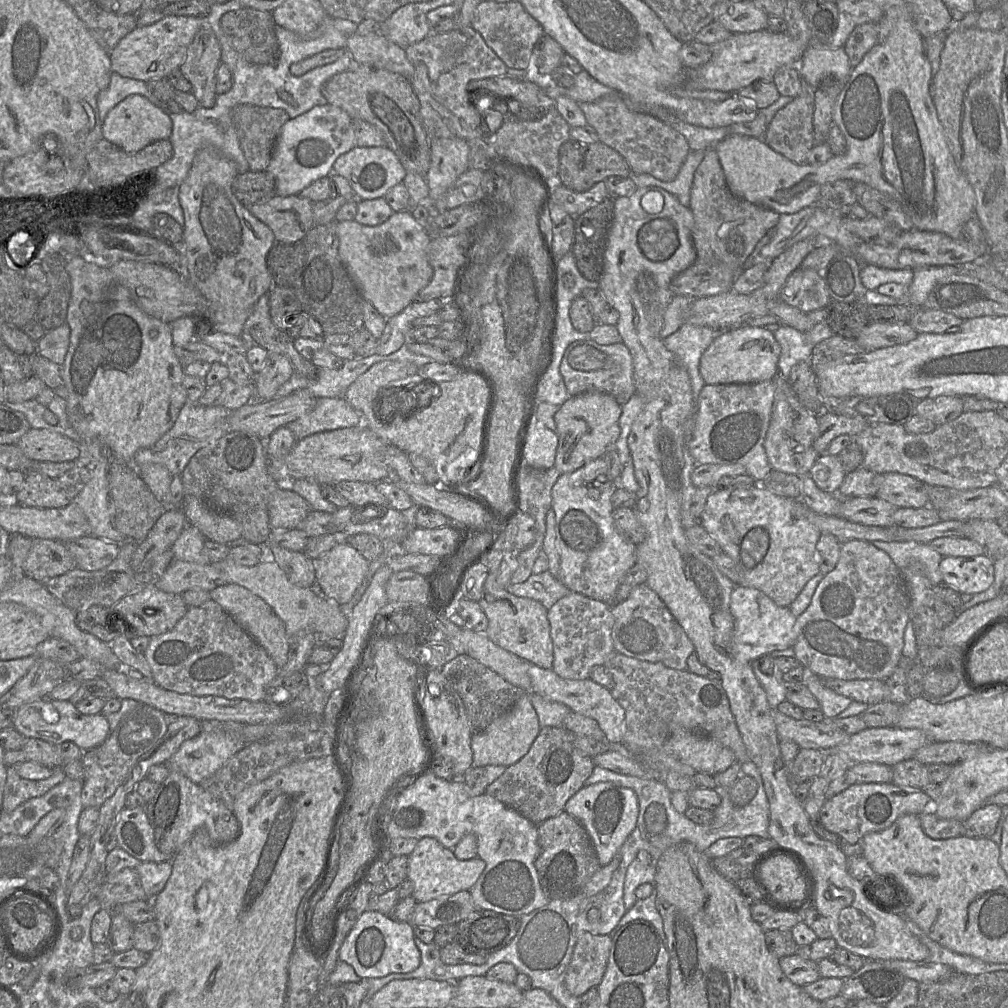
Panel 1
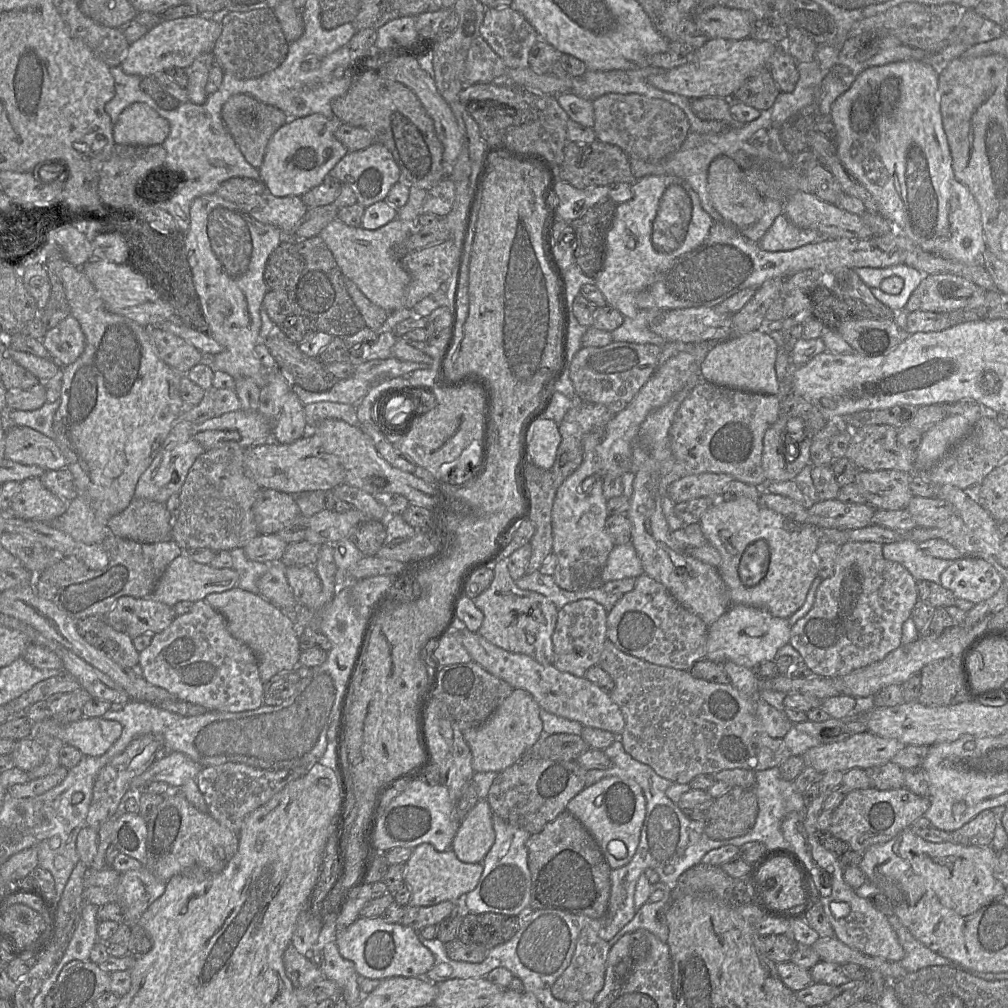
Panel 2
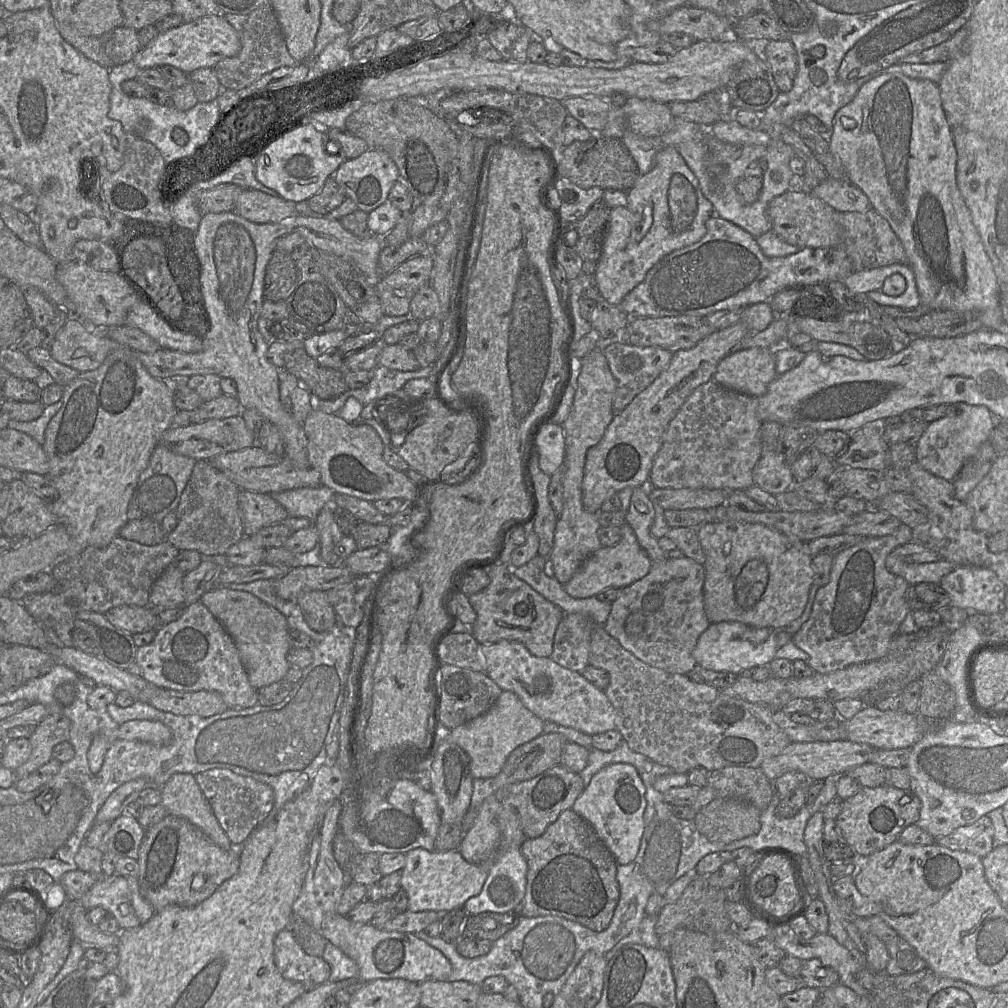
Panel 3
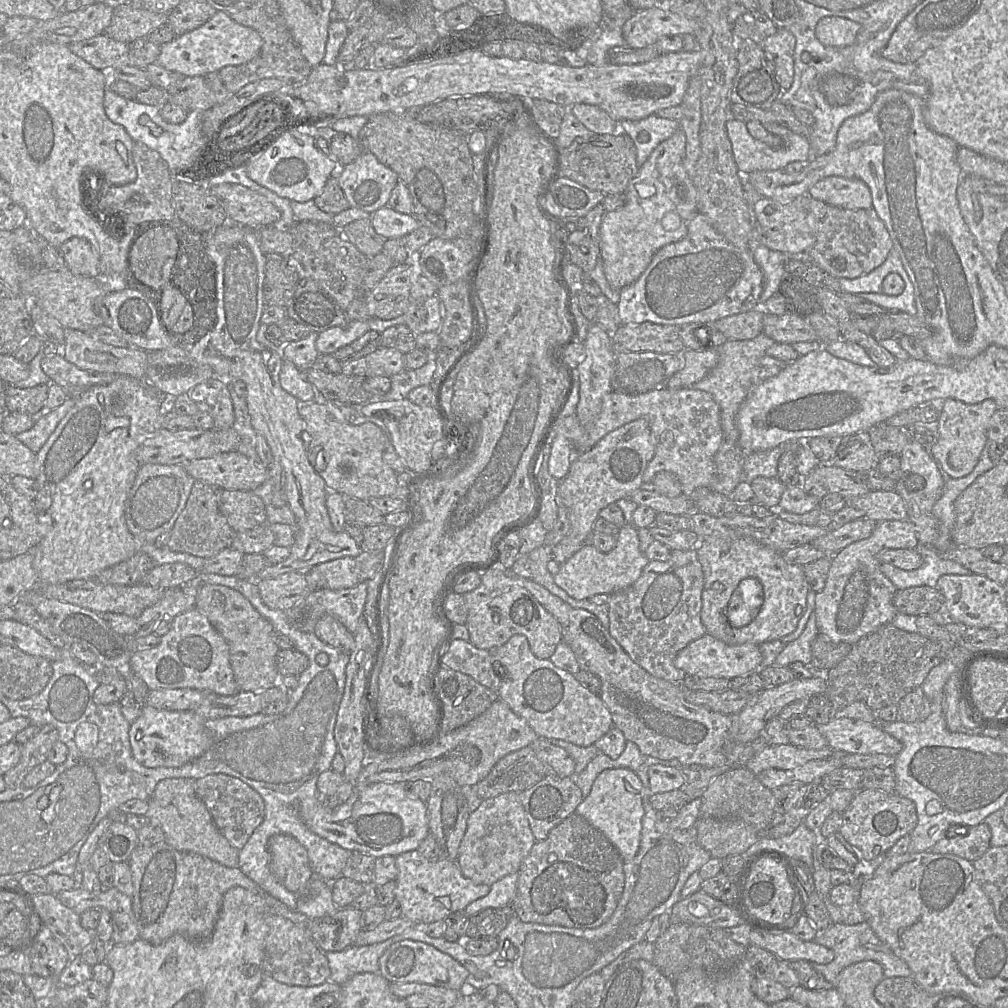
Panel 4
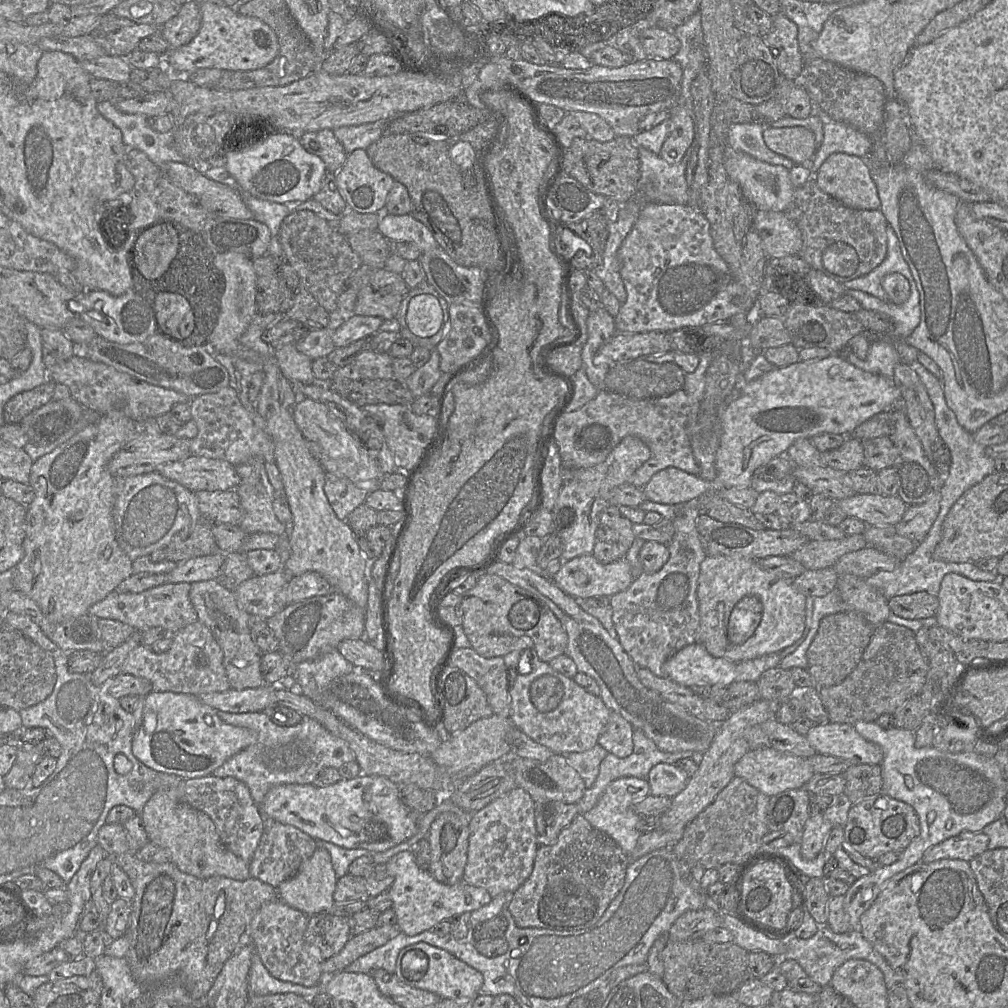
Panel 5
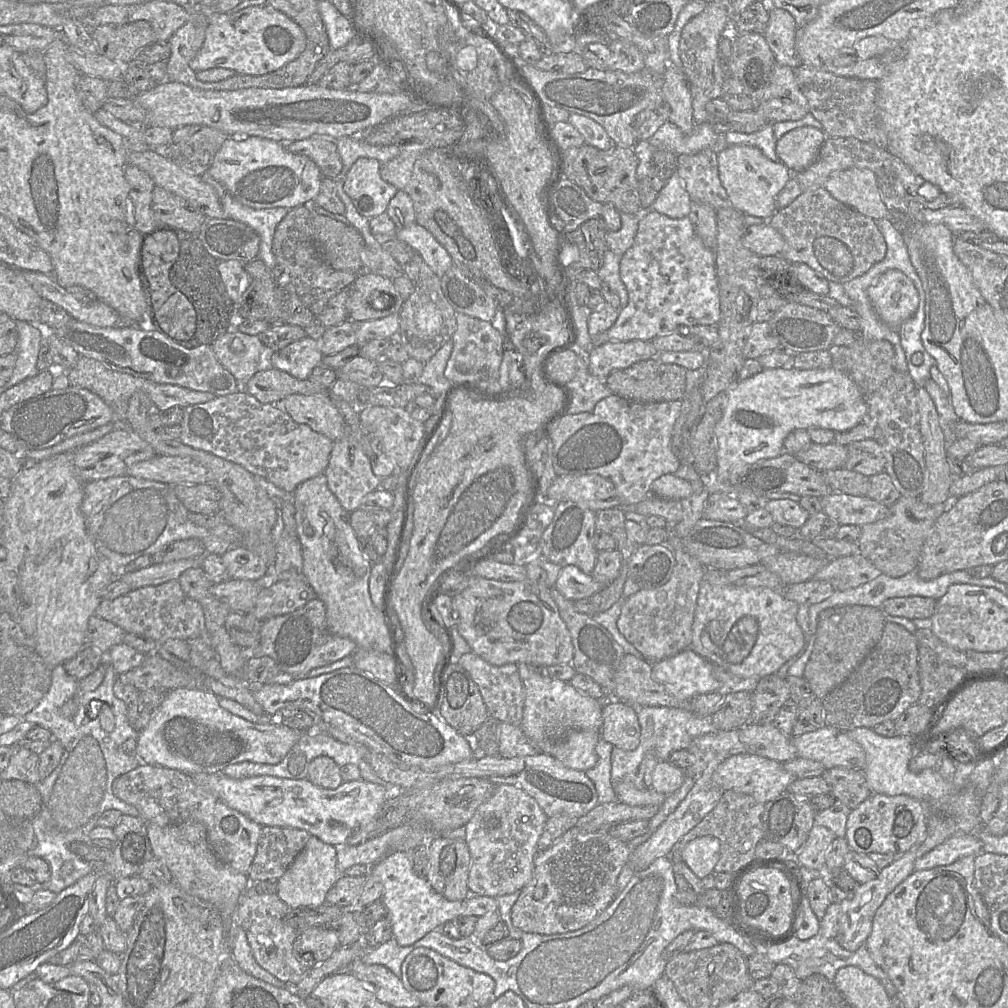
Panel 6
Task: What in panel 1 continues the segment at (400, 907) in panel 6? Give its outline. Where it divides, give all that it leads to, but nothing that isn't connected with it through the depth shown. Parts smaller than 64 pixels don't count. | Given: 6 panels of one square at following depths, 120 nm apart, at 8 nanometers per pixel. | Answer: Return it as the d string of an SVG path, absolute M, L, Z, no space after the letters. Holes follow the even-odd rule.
M433 837L418 840L408 859L407 878L414 885L413 897L418 903L427 902L443 895L452 895L470 890L485 869L485 862L479 858L459 860L452 850L444 847Z

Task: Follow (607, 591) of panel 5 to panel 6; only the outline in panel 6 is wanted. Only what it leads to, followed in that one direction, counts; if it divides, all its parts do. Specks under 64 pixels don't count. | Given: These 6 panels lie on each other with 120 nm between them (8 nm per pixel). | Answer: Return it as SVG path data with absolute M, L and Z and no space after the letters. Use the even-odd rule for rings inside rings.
M573 565L562 567L554 585L554 588L570 601L589 599L605 587L592 575L583 573Z

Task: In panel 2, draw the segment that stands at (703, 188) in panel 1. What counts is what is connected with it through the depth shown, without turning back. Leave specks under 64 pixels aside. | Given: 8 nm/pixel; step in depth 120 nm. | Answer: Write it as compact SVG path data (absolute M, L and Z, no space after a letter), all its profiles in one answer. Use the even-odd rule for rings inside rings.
M726 156L715 158L709 165L707 189L713 208L725 222L739 231L756 223L764 214L762 195L747 181L744 171Z

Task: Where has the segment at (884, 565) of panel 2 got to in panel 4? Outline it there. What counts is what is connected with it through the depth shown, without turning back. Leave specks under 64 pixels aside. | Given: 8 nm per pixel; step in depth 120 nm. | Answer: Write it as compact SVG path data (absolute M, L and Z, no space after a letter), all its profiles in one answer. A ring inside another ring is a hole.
M888 520L878 522L872 535L846 546L831 558L826 585L816 593L815 609L818 632L827 635L835 642L857 643L864 636L879 627L890 624L898 611L893 605L893 597L898 591L893 583L881 572L878 560L880 552L887 549L916 549L919 545L914 527L909 521Z

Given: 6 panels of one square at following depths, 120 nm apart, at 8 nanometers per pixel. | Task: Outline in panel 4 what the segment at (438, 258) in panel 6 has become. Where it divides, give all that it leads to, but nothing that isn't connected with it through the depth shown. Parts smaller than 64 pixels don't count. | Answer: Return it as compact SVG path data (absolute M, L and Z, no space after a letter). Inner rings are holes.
M388 206L370 215L375 232L385 239L405 237L421 226L413 215L397 212Z

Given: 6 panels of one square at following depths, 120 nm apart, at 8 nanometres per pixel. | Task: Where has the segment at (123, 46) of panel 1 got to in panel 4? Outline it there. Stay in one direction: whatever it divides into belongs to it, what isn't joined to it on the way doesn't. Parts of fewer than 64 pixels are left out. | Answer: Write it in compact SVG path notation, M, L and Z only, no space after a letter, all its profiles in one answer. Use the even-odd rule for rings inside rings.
M217 11L197 29L162 45L156 64L183 77L205 76L218 73L225 66L249 62L259 54L262 44L261 36L254 29L234 22L225 12Z

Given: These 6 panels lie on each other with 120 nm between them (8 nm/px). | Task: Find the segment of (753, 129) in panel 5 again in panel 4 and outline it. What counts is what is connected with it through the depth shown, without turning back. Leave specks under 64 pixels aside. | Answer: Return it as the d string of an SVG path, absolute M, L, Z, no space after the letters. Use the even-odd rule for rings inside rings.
M730 119L726 123L726 129L731 142L735 163L742 175L747 175L757 170L785 172L786 166L789 163L796 161L792 159L799 158L799 155L794 155L794 153L788 152L788 147L785 143L783 143L780 148L773 149L767 144L753 138L744 122Z

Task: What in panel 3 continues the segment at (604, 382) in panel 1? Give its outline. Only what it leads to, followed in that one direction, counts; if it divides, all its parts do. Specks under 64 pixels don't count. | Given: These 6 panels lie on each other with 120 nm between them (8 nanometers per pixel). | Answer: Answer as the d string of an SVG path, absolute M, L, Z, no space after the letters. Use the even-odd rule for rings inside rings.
M612 343L603 351L609 369L616 381L613 398L613 411L622 412L632 400L646 389L670 364L673 353L655 346L633 346L623 343Z

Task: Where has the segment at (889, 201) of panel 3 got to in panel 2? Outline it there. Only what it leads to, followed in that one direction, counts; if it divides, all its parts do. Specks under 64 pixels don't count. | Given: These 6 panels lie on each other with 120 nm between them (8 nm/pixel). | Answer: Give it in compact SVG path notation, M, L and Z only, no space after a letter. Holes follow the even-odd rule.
M900 61L881 66L872 66L861 72L851 87L842 94L831 107L829 116L836 130L835 145L844 168L857 179L875 200L879 213L893 224L896 231L909 238L922 250L955 260L967 265L982 265L983 253L987 249L983 235L981 214L977 201L969 189L959 182L952 169L952 157L947 137L942 125L942 116L938 100L938 73L923 61Z

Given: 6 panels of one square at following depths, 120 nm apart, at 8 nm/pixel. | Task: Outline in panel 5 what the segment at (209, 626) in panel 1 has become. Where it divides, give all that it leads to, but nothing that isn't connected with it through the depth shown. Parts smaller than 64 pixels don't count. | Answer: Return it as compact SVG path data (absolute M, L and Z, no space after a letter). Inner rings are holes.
M199 620L175 633L166 652L155 653L143 645L133 649L125 660L121 673L148 680L155 692L200 695L225 692L231 688L223 665L223 651L212 632Z

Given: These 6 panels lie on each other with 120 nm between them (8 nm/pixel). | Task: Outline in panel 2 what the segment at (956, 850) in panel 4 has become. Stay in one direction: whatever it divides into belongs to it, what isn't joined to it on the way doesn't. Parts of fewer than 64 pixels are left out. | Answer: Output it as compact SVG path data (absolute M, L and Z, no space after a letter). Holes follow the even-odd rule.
M992 810L980 812L961 828L951 832L951 842L965 846L991 846L995 833Z

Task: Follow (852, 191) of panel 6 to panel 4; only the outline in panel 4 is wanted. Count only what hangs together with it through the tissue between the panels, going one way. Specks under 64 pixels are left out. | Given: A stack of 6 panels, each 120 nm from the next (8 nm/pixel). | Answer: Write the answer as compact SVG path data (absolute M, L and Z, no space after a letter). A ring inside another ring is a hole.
M829 176L816 182L807 195L815 200L843 209L868 209L872 207L869 187L860 179Z

